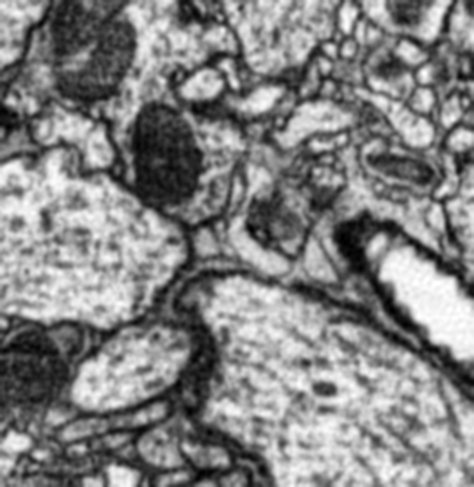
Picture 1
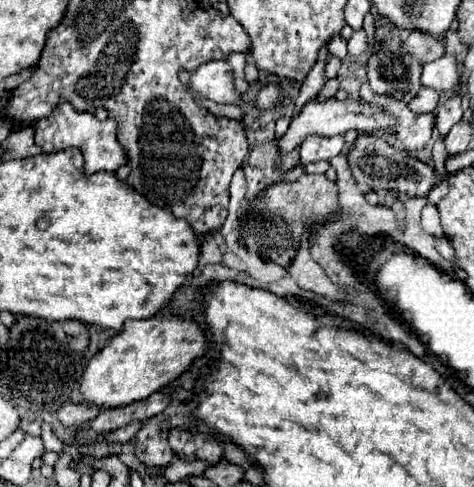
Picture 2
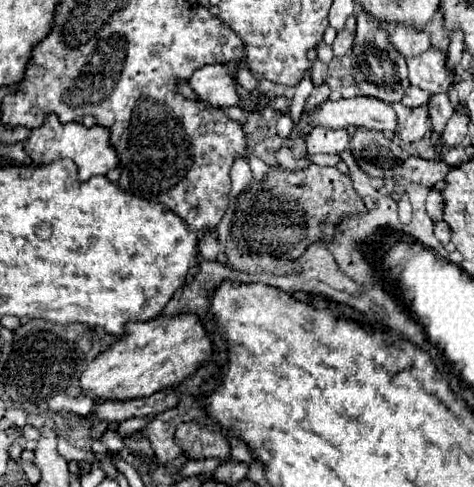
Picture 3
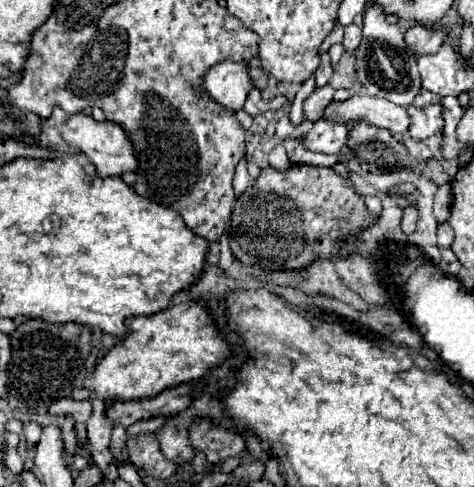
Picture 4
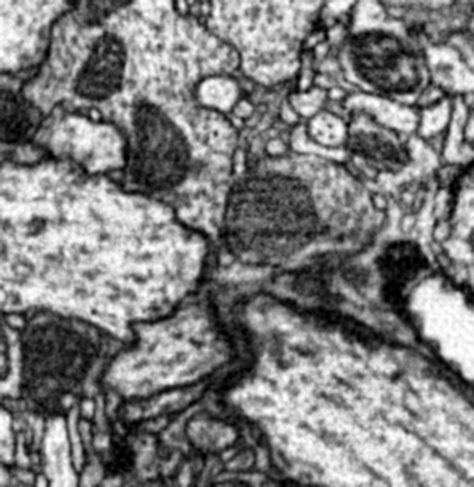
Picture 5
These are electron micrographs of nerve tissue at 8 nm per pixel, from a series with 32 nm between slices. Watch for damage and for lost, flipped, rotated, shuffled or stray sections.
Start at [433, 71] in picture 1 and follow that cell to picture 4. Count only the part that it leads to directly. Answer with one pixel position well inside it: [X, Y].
[447, 74]

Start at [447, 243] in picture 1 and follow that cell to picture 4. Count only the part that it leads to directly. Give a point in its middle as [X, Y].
[446, 235]

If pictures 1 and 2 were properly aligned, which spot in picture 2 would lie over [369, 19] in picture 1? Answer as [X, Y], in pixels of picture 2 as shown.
[378, 16]

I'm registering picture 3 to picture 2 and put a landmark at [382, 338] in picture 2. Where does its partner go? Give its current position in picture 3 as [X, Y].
[382, 325]

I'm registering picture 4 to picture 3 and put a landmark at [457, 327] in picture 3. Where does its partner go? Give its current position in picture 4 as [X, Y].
[454, 336]

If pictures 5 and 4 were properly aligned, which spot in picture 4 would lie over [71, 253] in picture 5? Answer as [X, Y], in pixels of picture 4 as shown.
[78, 253]

